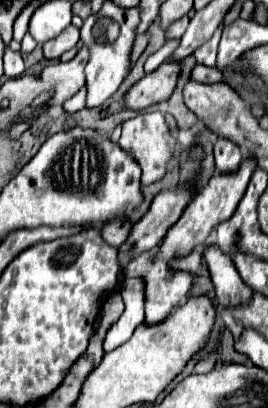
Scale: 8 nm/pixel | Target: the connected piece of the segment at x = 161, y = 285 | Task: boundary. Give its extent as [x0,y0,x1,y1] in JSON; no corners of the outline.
[126,252,194,324]

